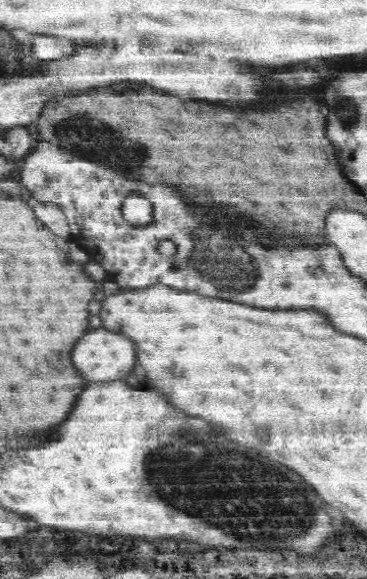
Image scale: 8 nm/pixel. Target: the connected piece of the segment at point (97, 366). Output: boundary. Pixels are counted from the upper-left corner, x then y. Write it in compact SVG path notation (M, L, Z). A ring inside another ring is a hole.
M102 328L90 330L74 348L74 364L92 382L126 379L128 374L132 372L134 365L137 364L136 360L138 360L138 346L132 338L128 338L120 332L116 334L116 332L102 330Z

